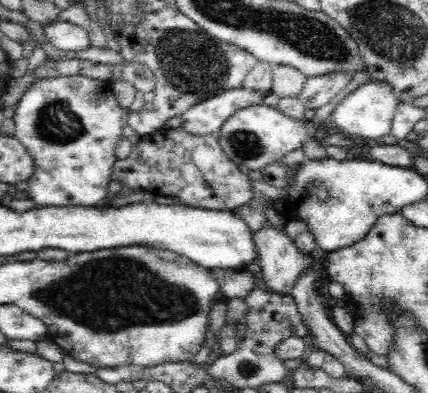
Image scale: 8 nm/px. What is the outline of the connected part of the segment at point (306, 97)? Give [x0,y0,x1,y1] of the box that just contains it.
[298,72,352,110]

